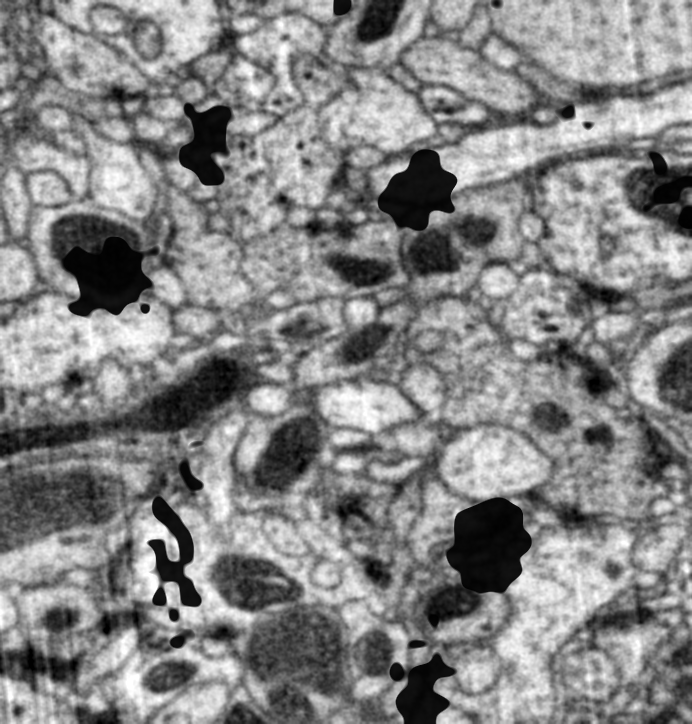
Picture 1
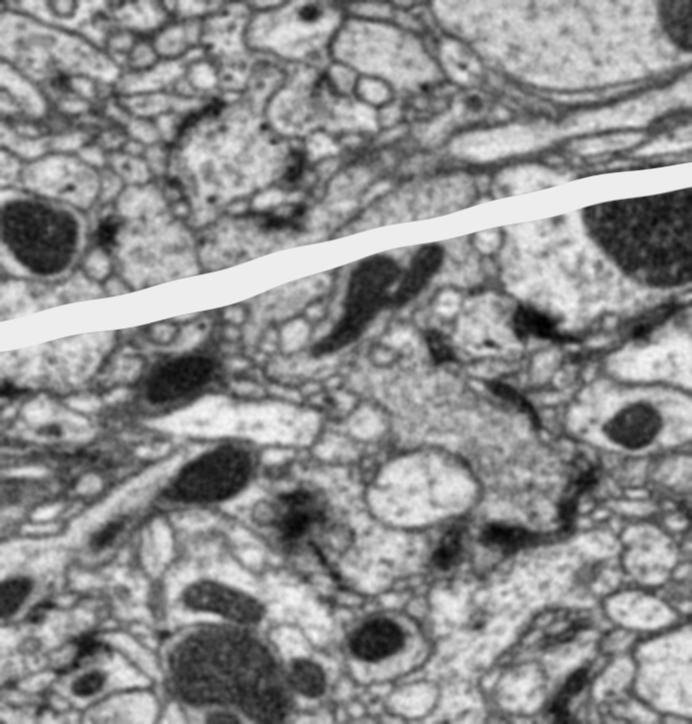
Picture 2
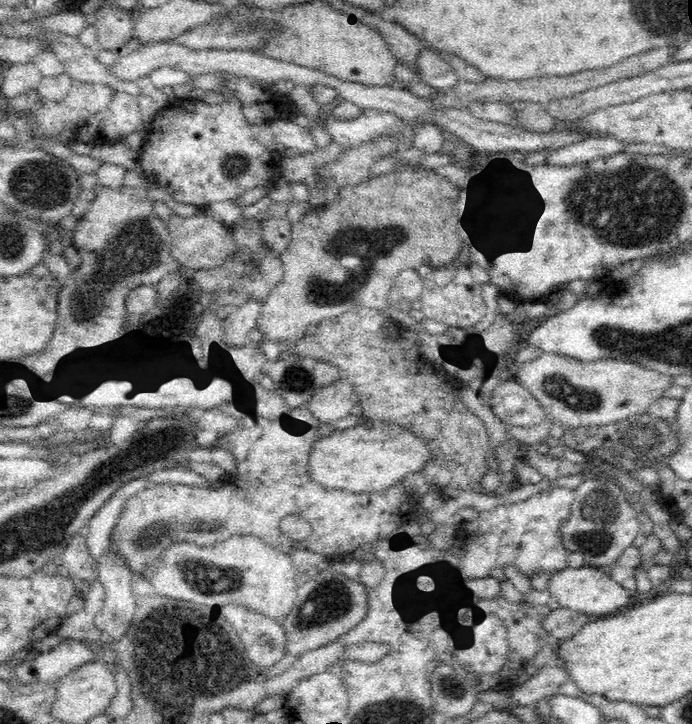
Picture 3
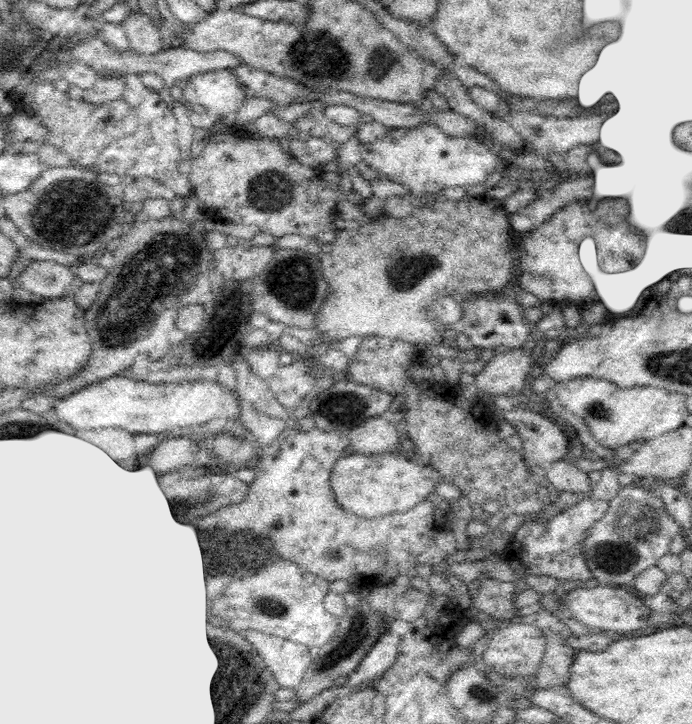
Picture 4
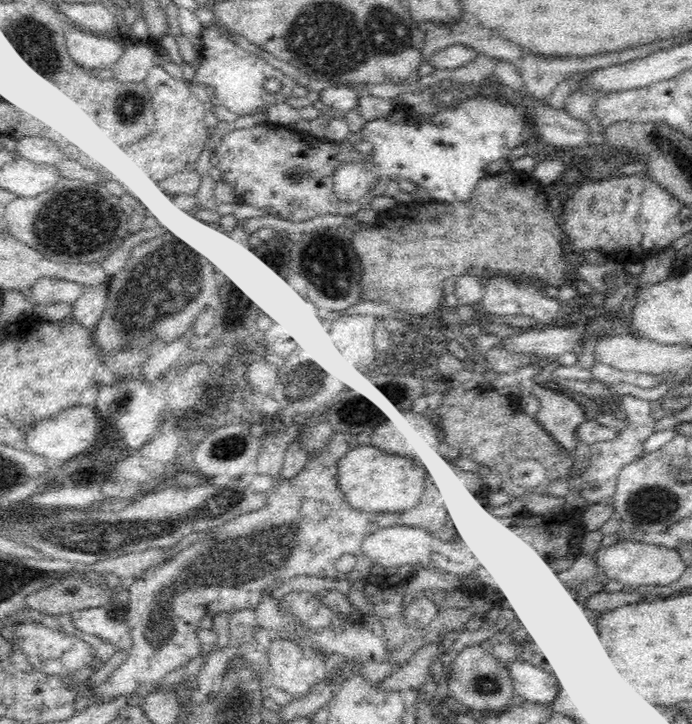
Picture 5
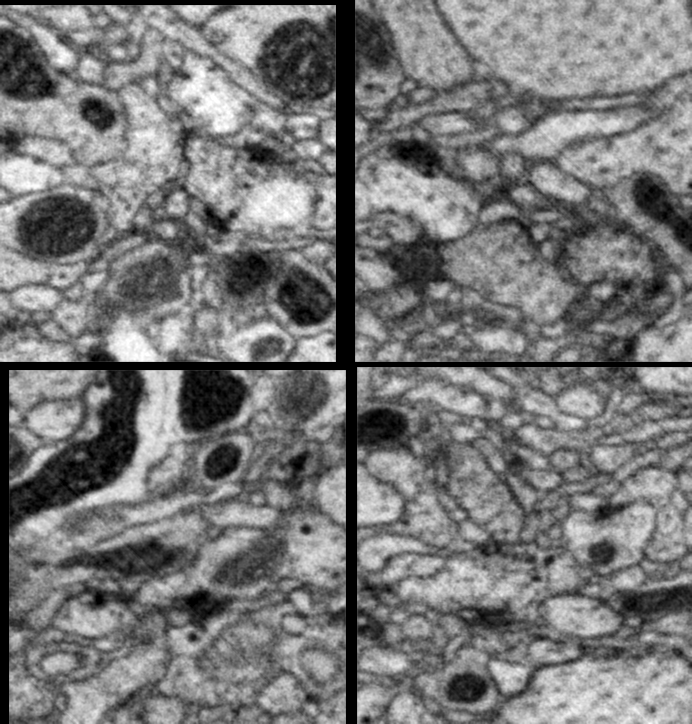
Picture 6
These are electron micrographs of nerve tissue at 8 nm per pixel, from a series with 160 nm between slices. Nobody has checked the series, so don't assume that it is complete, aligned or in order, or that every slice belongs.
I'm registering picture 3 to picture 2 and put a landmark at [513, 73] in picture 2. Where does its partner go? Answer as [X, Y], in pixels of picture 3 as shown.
[480, 65]

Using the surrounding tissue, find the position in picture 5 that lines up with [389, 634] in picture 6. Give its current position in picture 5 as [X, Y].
[394, 629]

